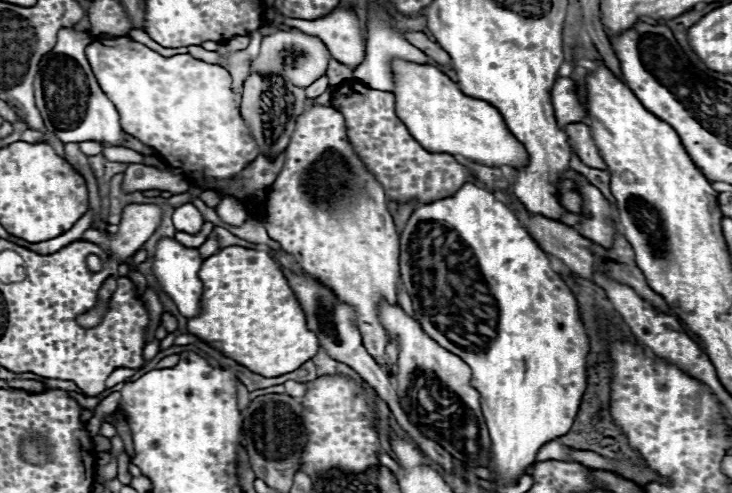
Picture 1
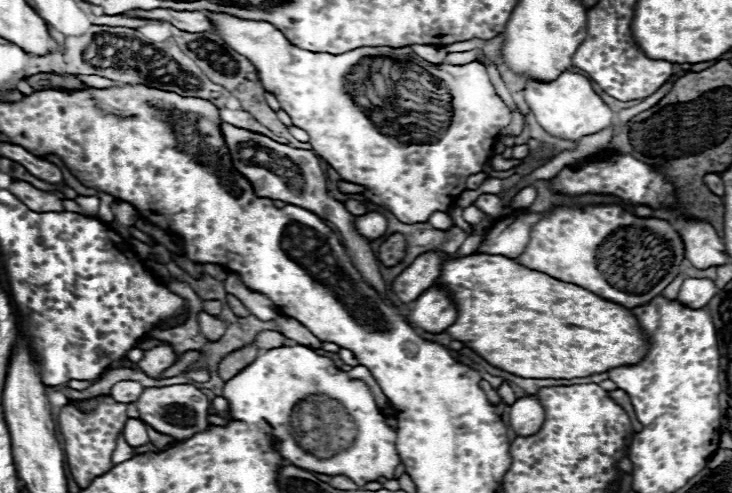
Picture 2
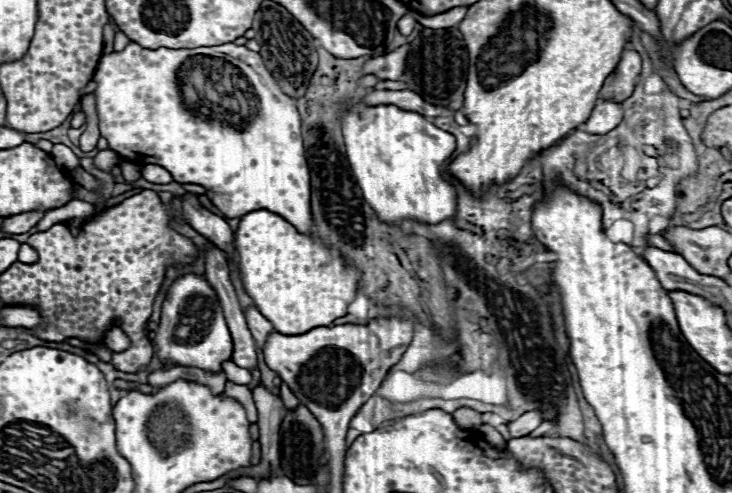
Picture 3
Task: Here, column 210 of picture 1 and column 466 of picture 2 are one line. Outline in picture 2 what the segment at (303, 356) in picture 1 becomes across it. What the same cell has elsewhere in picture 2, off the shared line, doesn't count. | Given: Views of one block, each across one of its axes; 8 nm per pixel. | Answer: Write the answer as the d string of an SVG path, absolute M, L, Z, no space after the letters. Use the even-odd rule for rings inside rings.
M470 254L464 258L446 256L442 262L442 272L436 280L444 284L450 292L458 316L446 332L452 340L464 342L476 354L480 354L488 364L506 370L522 378L584 378L590 374L606 372L616 366L630 366L644 358L648 350L648 340L638 328L636 318L620 304L608 302L594 292L560 282L548 274L528 270L516 260L494 254Z

